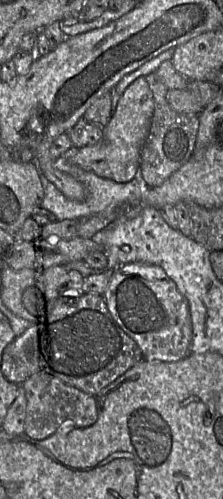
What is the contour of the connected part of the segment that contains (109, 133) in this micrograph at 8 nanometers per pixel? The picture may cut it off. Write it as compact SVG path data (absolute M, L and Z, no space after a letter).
M141 76L133 81L122 93L117 107L109 121L104 126L103 139L98 143L79 148L72 156L72 162L80 168L91 171L102 178L111 179L118 183L126 183L140 175L140 155L150 130L154 113L154 98L146 77Z

